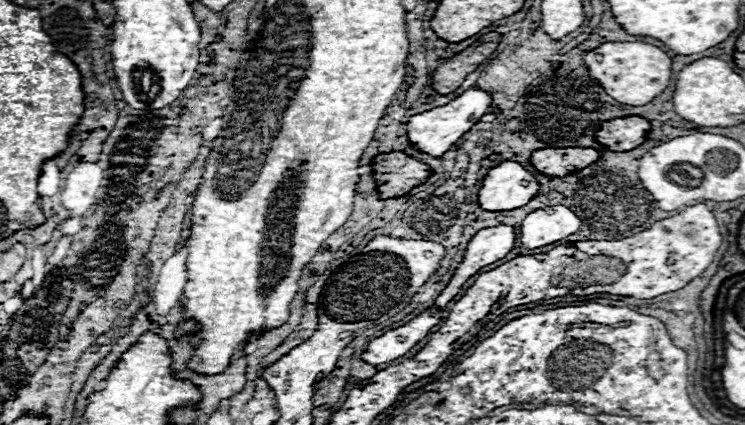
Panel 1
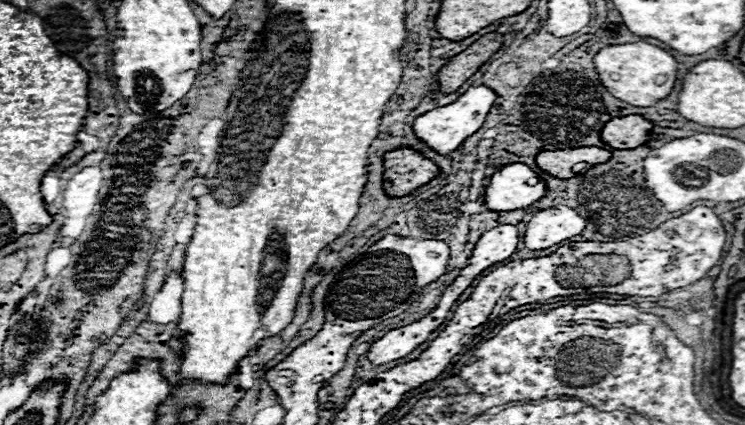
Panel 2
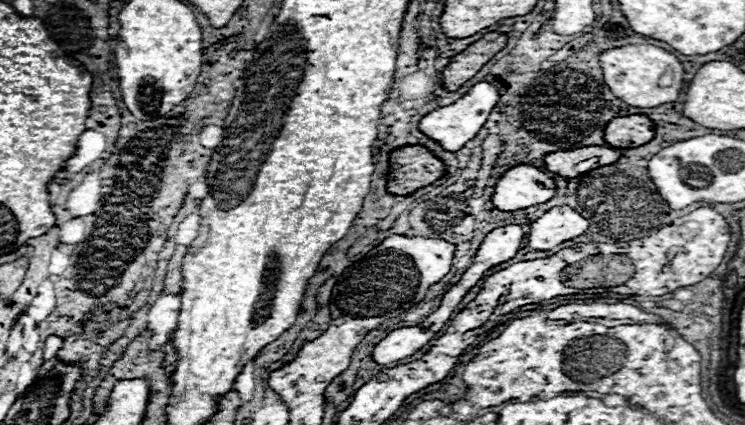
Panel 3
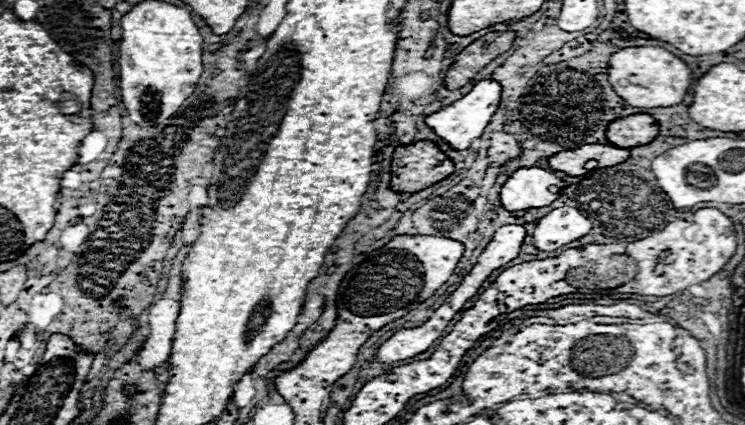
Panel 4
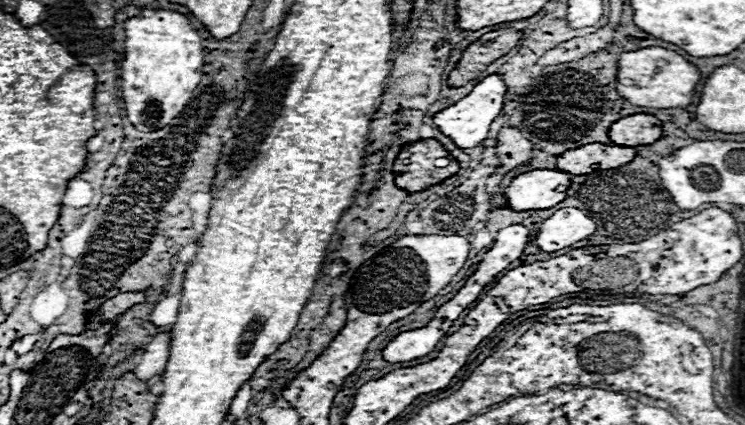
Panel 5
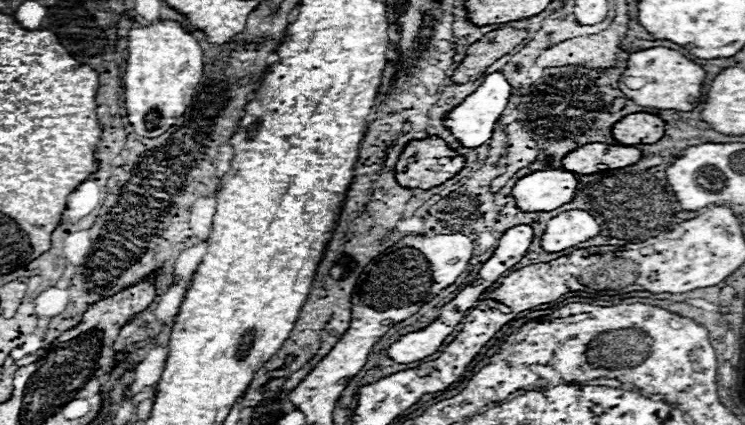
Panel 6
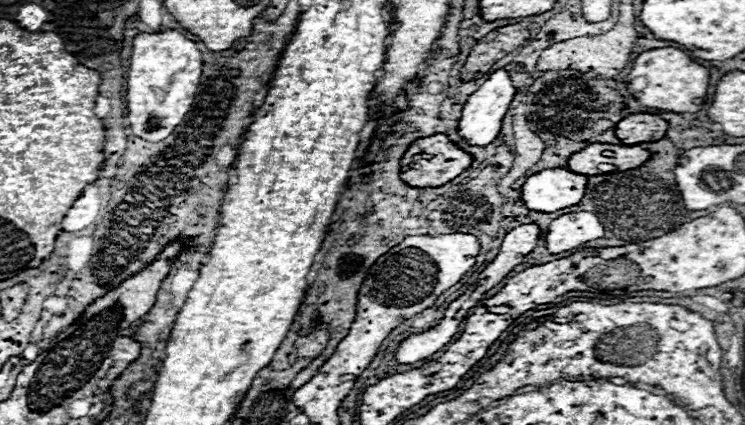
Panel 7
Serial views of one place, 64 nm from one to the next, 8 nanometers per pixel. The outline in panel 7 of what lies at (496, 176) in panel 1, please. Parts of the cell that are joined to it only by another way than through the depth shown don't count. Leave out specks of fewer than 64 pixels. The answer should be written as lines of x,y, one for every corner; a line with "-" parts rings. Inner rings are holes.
548,168
532,174
522,184
522,202
534,212
556,212
582,200
586,176
566,168

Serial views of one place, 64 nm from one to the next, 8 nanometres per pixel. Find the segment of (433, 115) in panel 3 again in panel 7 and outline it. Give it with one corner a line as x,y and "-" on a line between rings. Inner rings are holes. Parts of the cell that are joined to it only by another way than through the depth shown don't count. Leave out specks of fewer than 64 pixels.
504,68
490,74
490,78
474,94
470,94
470,98
466,100
466,104
462,108
462,116
458,120
458,134
470,146
490,144
500,134
500,122
502,122
514,94
516,94
516,88
514,88
514,84
512,84
512,80
510,80
510,76
508,76
508,72

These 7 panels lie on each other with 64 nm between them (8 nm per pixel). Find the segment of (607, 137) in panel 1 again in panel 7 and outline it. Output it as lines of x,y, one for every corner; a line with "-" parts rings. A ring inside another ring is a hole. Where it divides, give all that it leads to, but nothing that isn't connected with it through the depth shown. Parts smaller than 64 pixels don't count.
630,114
616,126
616,138
622,144
644,144
662,140
668,130
668,122
664,122
658,114

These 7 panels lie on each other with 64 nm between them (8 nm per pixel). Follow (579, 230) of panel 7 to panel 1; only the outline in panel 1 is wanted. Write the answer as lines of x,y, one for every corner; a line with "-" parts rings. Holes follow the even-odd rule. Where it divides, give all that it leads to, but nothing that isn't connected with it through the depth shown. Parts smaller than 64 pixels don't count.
546,206
530,212
520,224
520,244
524,248
540,248
554,244
582,226
580,218
566,206

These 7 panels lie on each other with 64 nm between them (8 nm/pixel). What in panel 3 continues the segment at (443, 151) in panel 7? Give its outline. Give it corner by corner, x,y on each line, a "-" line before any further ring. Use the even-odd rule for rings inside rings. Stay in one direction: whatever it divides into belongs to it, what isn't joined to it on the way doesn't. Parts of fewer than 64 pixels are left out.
402,146
390,152
390,172
386,190
390,194
408,196
418,188
432,184
442,178
446,166
432,156
432,152
424,146

